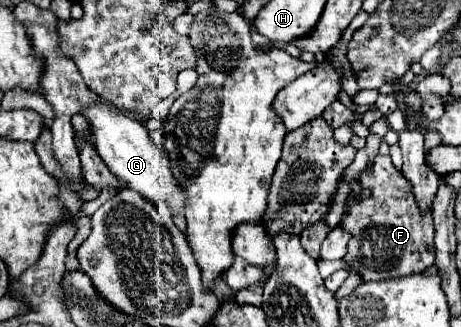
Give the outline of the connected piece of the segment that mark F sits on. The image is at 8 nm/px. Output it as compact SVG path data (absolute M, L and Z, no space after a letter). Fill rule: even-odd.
M378 154L362 174L360 194L350 202L340 228L350 234L348 252L342 262L346 270L358 274L362 282L420 274L436 260L432 214L430 210L420 210L410 180L392 164L388 154ZM366 190L370 194L362 198Z

